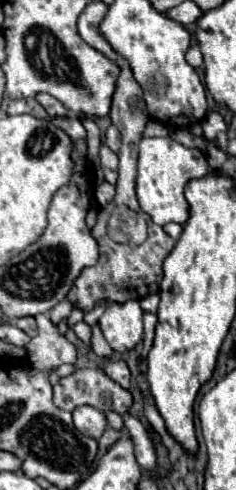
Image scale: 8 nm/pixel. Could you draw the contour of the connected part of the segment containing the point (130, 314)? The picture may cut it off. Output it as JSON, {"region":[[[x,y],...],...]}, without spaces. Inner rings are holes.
{"region":[[[137,301],[109,305],[99,319],[99,327],[113,351],[131,351],[143,339],[143,311]]]}

